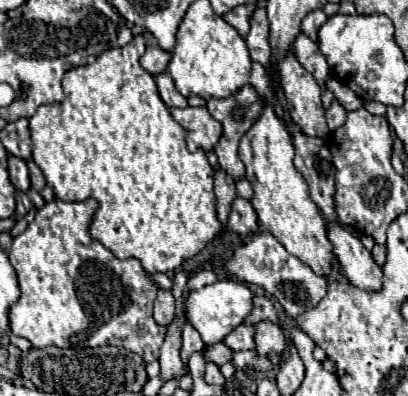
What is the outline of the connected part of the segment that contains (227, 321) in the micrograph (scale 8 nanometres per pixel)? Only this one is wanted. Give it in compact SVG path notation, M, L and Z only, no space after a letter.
M227 278L217 280L215 284L203 286L199 290L191 290L187 296L187 302L185 302L187 324L191 324L201 334L205 346L221 342L251 312L251 298L253 298L253 292L247 284L227 280Z

